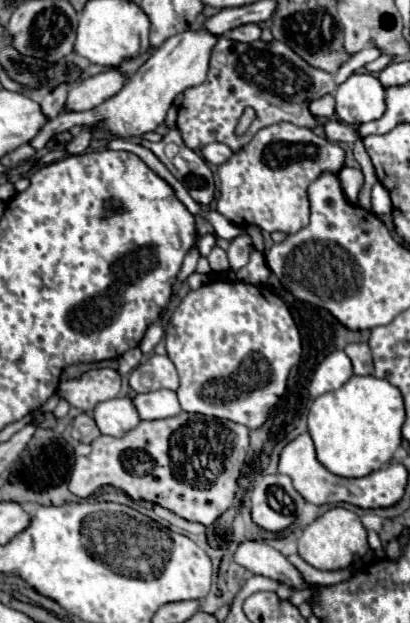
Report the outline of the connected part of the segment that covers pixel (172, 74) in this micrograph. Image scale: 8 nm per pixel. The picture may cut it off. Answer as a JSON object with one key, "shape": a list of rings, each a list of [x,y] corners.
{"shape":[[[205,28],[199,30],[185,30],[177,36],[171,36],[161,44],[151,58],[127,80],[127,84],[105,100],[105,104],[99,104],[93,110],[87,112],[61,112],[61,128],[69,130],[71,126],[95,126],[105,128],[115,136],[141,136],[145,132],[153,132],[159,124],[163,124],[169,106],[173,104],[173,98],[181,94],[185,88],[199,86],[207,76],[209,56],[219,36],[213,36]]]}

